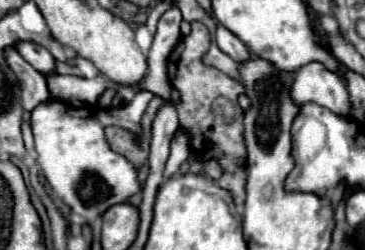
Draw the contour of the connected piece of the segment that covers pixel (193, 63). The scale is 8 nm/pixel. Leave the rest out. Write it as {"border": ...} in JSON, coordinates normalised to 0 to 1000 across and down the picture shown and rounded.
{"border":[[[529,84],[523,92],[523,132],[512,148],[496,148],[496,164],[485,172],[479,204],[463,228],[463,316],[468,340],[496,372],[496,412],[485,420],[490,444],[490,500],[496,516],[518,524],[523,540],[523,604],[540,620],[545,644],[567,644],[567,636],[595,636],[611,668],[611,708],[595,724],[611,756],[633,764],[644,788],[644,812],[666,812],[671,804],[671,644],[677,644],[677,612],[671,612],[671,556],[666,556],[666,444],[649,436],[649,460],[638,476],[595,476],[578,452],[578,412],[611,380],[622,388],[633,412],[649,412],[649,388],[666,364],[666,340],[633,308],[622,308],[616,292],[605,292],[589,268],[562,260],[551,236],[567,212],[578,172],[573,124],[556,92]]]}

